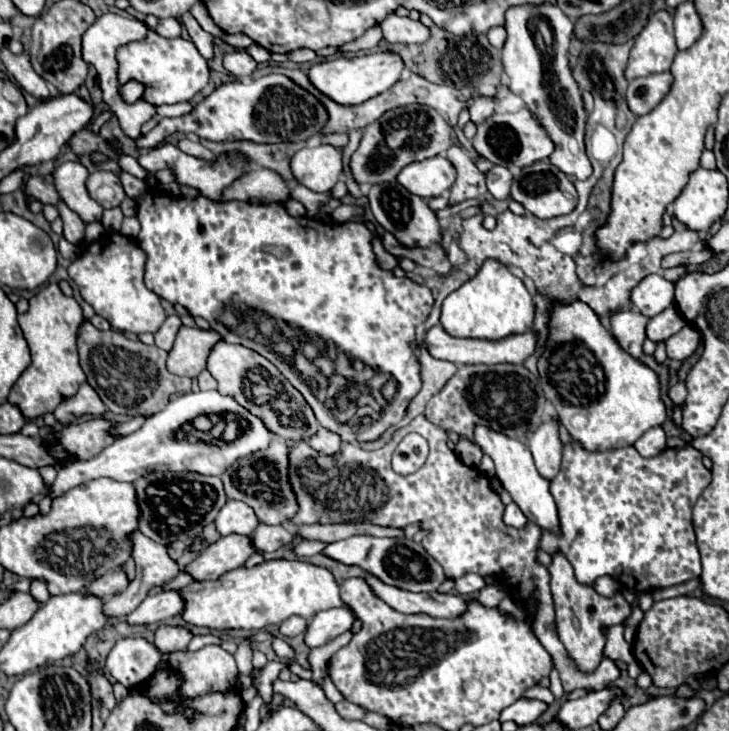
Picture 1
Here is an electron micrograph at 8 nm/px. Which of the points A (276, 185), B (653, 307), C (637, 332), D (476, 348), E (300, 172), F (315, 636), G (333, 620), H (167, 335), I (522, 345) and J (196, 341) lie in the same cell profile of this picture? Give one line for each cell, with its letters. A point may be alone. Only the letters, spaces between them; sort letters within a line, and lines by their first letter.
A
B
C
D I
E
F G
H
J

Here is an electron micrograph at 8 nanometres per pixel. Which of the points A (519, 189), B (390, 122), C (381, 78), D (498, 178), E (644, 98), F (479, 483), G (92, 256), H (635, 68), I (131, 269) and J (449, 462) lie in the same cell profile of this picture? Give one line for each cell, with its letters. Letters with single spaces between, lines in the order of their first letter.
A
B
C
D
E
F J
G I
H

